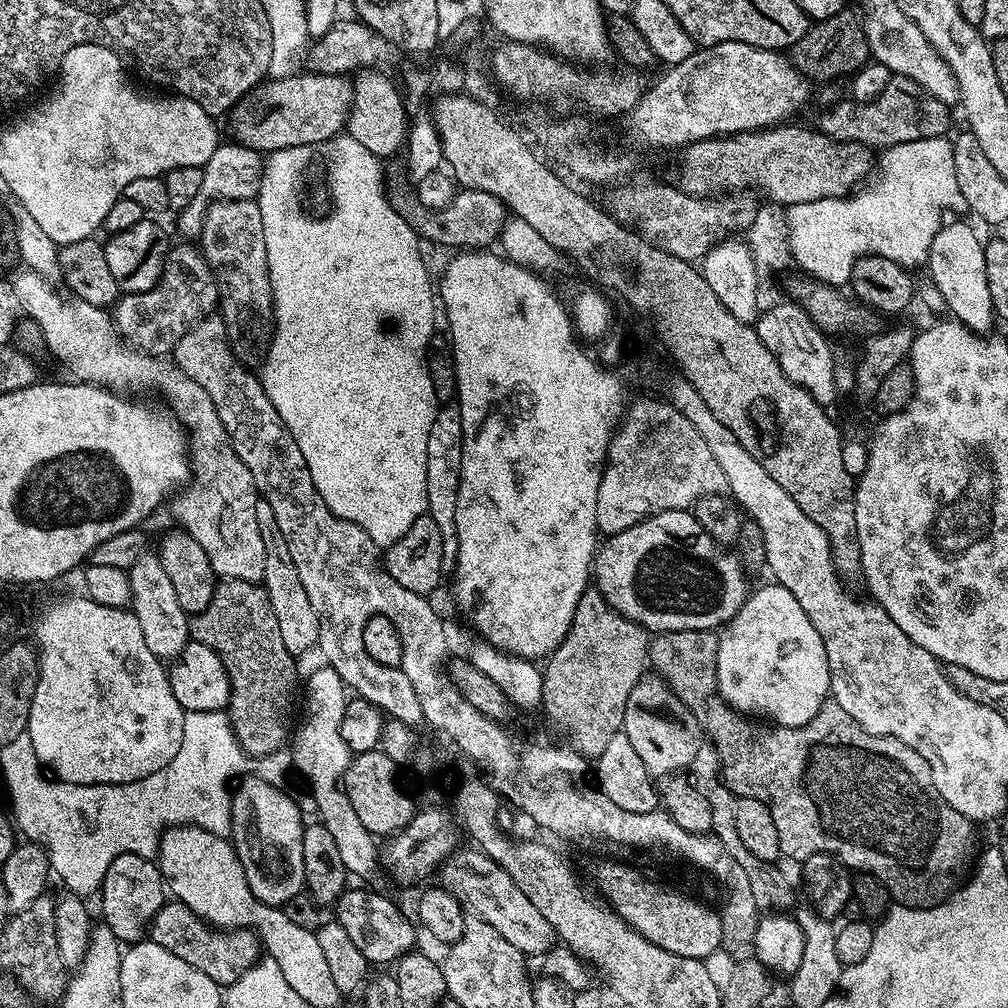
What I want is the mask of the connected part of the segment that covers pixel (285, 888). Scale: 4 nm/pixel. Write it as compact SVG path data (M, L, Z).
M250 774L239 781L240 786L233 791L231 814L233 848L239 856L240 865L246 874L247 885L256 900L264 905L283 907L290 898L299 895L304 888L305 867L303 865L302 834L305 823L297 804L284 792L282 788L268 781Z

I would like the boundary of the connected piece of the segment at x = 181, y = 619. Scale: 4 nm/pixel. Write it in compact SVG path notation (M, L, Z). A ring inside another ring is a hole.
M146 554L126 571L132 595L130 611L138 618L138 626L142 626L142 635L146 638L146 646L150 646L150 654L154 654L162 662L175 660L184 653L184 647L188 645L190 616L182 610L178 594L174 594L174 585L170 583L166 570L162 570L159 555Z

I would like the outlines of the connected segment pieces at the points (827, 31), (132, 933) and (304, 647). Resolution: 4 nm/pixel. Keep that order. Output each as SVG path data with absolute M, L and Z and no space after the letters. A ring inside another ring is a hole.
M851 10L834 14L829 20L817 20L808 33L790 49L792 64L809 81L836 80L839 76L851 77L869 63L868 43L861 17ZM856 15L856 16L855 16Z
M118 854L118 858L114 858L114 862L110 862L106 870L104 882L98 889L99 896L100 912L104 915L103 927L110 929L121 945L141 943L154 914L166 902L166 885L159 863L155 859L138 854Z
M261 510L258 514L258 530L262 530L262 542L266 542L268 555L262 587L268 591L270 606L274 610L274 618L278 618L278 631L282 633L286 650L290 650L297 658L303 657L303 652L317 647L320 639L320 619L316 617L314 606L310 606L306 586L302 586L302 578L298 578L294 558L290 558L284 535L278 530L278 522L270 510Z

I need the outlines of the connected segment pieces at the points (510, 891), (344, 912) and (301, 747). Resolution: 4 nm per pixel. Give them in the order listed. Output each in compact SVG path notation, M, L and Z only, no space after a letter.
M457 849L442 862L438 870L439 885L451 891L467 911L488 922L523 955L533 956L553 947L556 940L553 928L546 918L531 905L526 894L514 885L508 872L480 849L471 849Z
M349 887L337 898L334 911L336 911L335 923L340 924L342 930L346 930L348 937L354 941L354 946L358 946L358 950L362 950L362 954L368 959L369 965L391 965L405 953L411 952L417 947L417 925L413 923L410 916L410 921L408 921L407 914L388 896L367 892L364 888Z
M321 666L316 668L308 676L308 681L303 681L302 696L304 692L304 721L300 724L300 729L293 731L290 736L290 748L292 744L292 760L296 763L298 771L304 775L304 780L308 783L308 788L312 791L312 796L316 799L316 808L320 811L318 816L319 823L326 826L326 830L330 830L330 835L334 837L334 842L338 842L338 850L344 855L344 865L346 870L353 877L361 876L362 879L368 880L377 871L382 868L382 848L377 837L373 836L370 830L366 830L366 826L362 826L362 822L358 818L354 806L350 806L350 798L345 794L341 787L346 770L350 766L353 753L346 746L346 741L342 739L342 714L346 714L346 706L350 699L349 693L342 678L335 672L333 668Z

